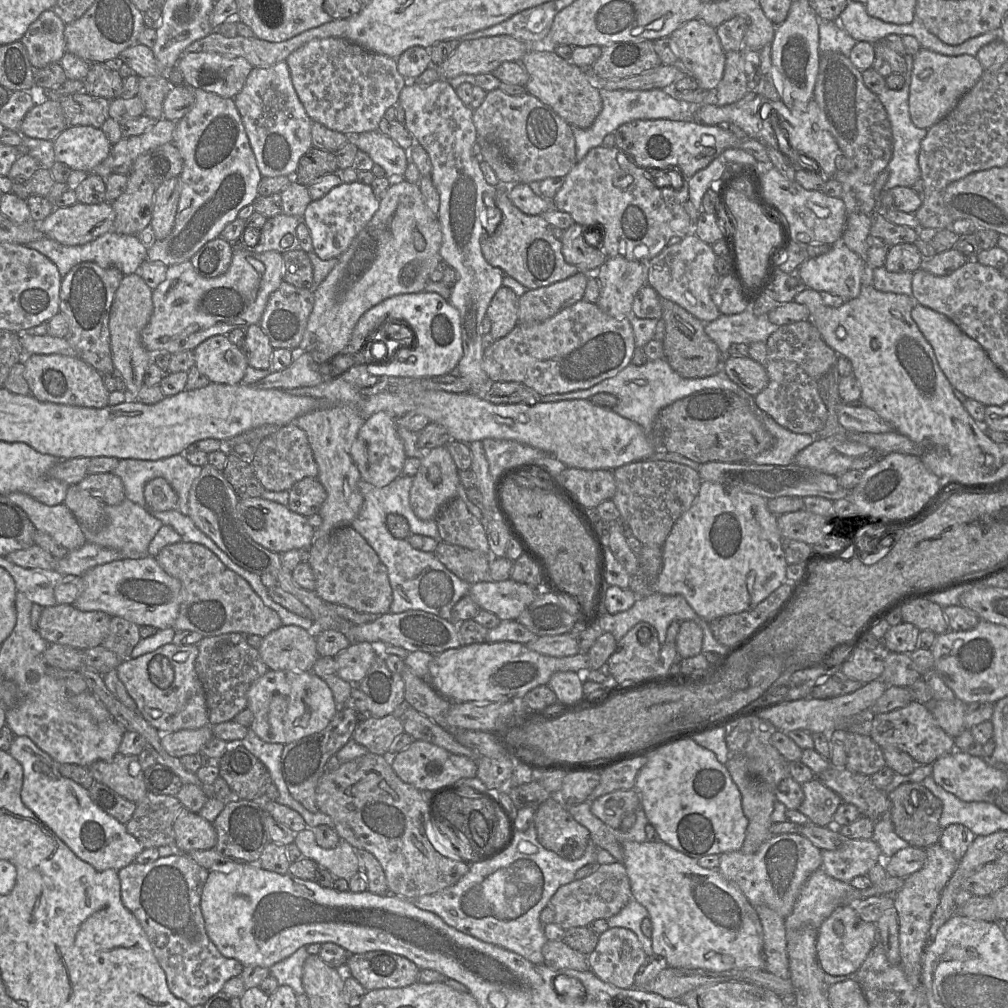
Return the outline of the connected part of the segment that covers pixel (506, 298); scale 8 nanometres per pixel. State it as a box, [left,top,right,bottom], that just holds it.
[486,286,519,340]

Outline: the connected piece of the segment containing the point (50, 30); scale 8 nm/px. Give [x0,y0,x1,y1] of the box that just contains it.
[20,9,65,70]

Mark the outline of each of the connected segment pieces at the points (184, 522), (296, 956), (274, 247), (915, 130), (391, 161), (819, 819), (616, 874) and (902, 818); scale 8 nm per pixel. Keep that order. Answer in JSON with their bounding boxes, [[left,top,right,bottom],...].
[[149,509,237,572],[269,947,308,996],[254,213,302,254],[877,82,927,198],[349,130,409,180],[798,777,843,827],[549,862,632,929],[890,782,943,849]]

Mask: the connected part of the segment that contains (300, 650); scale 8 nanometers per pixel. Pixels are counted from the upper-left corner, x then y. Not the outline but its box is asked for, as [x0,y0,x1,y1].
[258,625,319,672]

